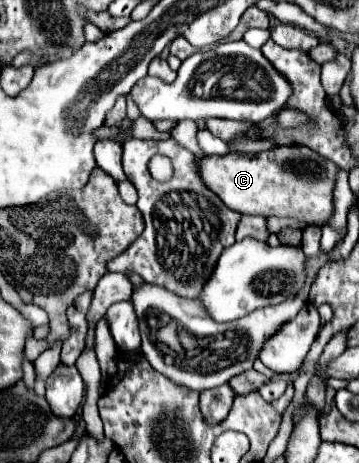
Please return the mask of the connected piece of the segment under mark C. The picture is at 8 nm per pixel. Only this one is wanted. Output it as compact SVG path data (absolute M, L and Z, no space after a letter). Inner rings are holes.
M282 145L264 153L228 153L224 157L198 159L204 183L242 215L290 217L300 223L322 227L334 215L334 183L340 167L304 145Z

